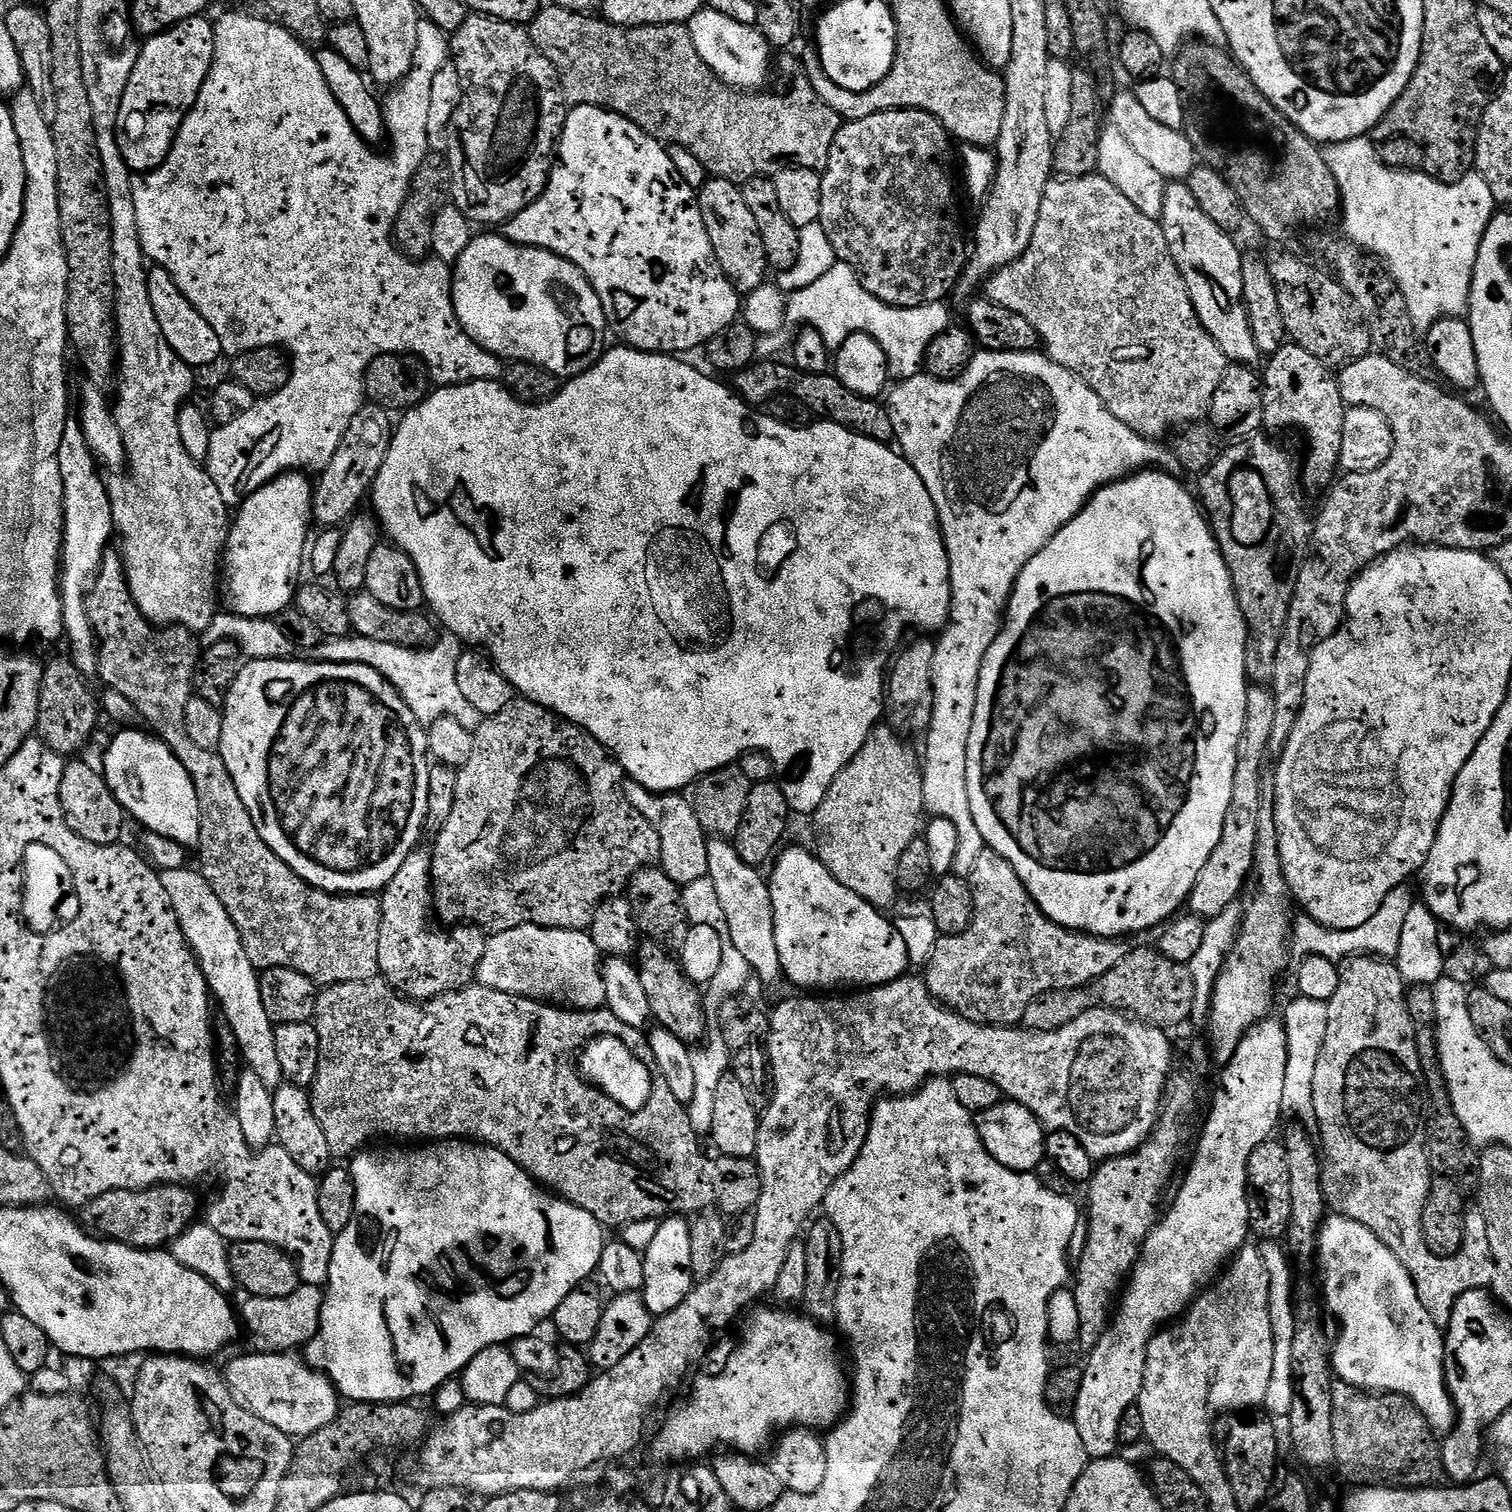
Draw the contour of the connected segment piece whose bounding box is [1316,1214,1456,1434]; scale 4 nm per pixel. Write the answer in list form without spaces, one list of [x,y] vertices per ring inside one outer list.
[[[1332,1214],[1320,1228],[1316,1256],[1320,1260],[1320,1276],[1324,1279],[1323,1307],[1327,1311],[1329,1308],[1333,1318],[1340,1323],[1340,1337],[1335,1337],[1332,1349],[1333,1373],[1343,1383],[1353,1384],[1366,1392],[1407,1396],[1437,1434],[1451,1432],[1456,1427],[1456,1406],[1448,1392],[1448,1381],[1444,1379],[1446,1336],[1434,1318],[1426,1314],[1426,1306],[1422,1306],[1422,1298],[1418,1298],[1416,1283],[1410,1278],[1406,1266],[1398,1262],[1394,1250],[1390,1250],[1374,1230],[1366,1230],[1362,1222]]]

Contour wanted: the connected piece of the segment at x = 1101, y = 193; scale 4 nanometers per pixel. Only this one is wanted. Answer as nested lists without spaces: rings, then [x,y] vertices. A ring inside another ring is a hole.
[[[1093,174],[1091,176],[1073,176],[1071,178],[1056,178],[1048,183],[1042,194],[1042,206],[1038,210],[1038,226],[1034,226],[1034,238],[1030,238],[1030,246],[1014,262],[1010,262],[1002,270],[998,270],[986,284],[987,299],[998,306],[1006,306],[1014,314],[1022,314],[1034,330],[1038,330],[1042,341],[1043,351],[1049,360],[1058,366],[1070,370],[1118,418],[1118,422],[1126,422],[1130,430],[1147,440],[1163,441],[1168,431],[1179,430],[1193,422],[1200,422],[1208,416],[1208,411],[1214,398],[1214,390],[1218,390],[1218,382],[1222,382],[1222,374],[1226,374],[1230,361],[1222,354],[1218,342],[1210,338],[1210,334],[1200,325],[1200,319],[1196,317],[1194,302],[1190,302],[1190,294],[1186,290],[1186,282],[1180,273],[1180,267],[1174,262],[1170,254],[1170,246],[1166,246],[1166,234],[1157,221],[1146,218],[1114,182],[1110,182],[1105,176]]]

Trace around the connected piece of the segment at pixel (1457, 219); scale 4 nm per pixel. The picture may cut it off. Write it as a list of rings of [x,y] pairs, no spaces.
[[[1368,138],[1329,144],[1323,153],[1326,166],[1330,166],[1340,187],[1347,239],[1363,248],[1365,253],[1383,261],[1396,279],[1400,293],[1406,298],[1406,306],[1417,332],[1427,333],[1429,328],[1445,318],[1463,317],[1468,310],[1480,243],[1498,208],[1494,194],[1490,194],[1490,186],[1486,186],[1478,174],[1464,176],[1457,184],[1443,184],[1441,180],[1425,176],[1422,172],[1391,168],[1382,162]]]

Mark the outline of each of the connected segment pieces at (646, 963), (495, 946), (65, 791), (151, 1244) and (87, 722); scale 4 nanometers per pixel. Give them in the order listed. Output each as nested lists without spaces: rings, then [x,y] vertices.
[[[644,938],[634,953],[634,963],[642,978],[642,986],[646,989],[652,1020],[659,1027],[669,1030],[684,1044],[692,1046],[703,1041],[709,1031],[707,1028],[710,1019],[704,1006],[705,993],[685,974],[679,959],[669,949]]]
[[[523,924],[514,930],[488,936],[486,954],[476,971],[476,980],[487,988],[509,992],[511,996],[529,996],[532,1000],[567,1006],[572,1010],[600,1010],[606,1005],[606,982],[602,954],[594,946],[587,931],[575,932],[565,928],[543,928],[537,924]]]
[[[84,758],[69,759],[62,770],[60,801],[64,823],[70,826],[70,830],[74,830],[74,834],[86,838],[86,842],[94,842],[98,846],[120,844],[120,835],[124,832],[124,820],[126,821],[124,808],[104,781],[103,771],[97,765],[95,768],[80,759]]]
[[[158,1184],[154,1188],[138,1190],[110,1190],[79,1209],[78,1220],[85,1229],[91,1230],[103,1239],[112,1240],[115,1244],[125,1244],[131,1248],[145,1250],[160,1250],[177,1240],[185,1228],[197,1219],[196,1196],[192,1191],[191,1187],[183,1184]]]
[[[71,655],[56,656],[47,661],[42,678],[42,698],[38,702],[36,736],[50,750],[65,758],[75,757],[92,740],[96,732],[96,719],[101,719],[98,696],[92,693],[89,677],[83,676]]]

